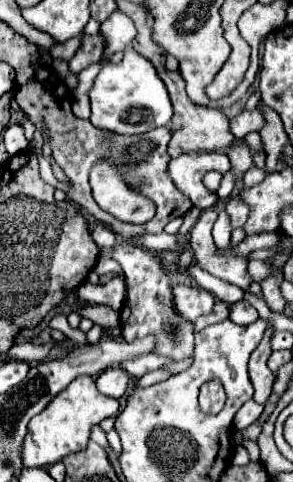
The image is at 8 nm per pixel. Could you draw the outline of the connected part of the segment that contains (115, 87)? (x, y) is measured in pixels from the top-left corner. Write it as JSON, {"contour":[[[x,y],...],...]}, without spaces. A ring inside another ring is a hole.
{"contour":[[[127,49],[121,63],[109,63],[95,77],[95,83],[89,91],[91,101],[91,123],[97,129],[113,131],[119,135],[141,135],[151,129],[163,127],[165,121],[171,121],[171,101],[163,81],[159,79],[155,67],[139,55],[135,49]]]}

